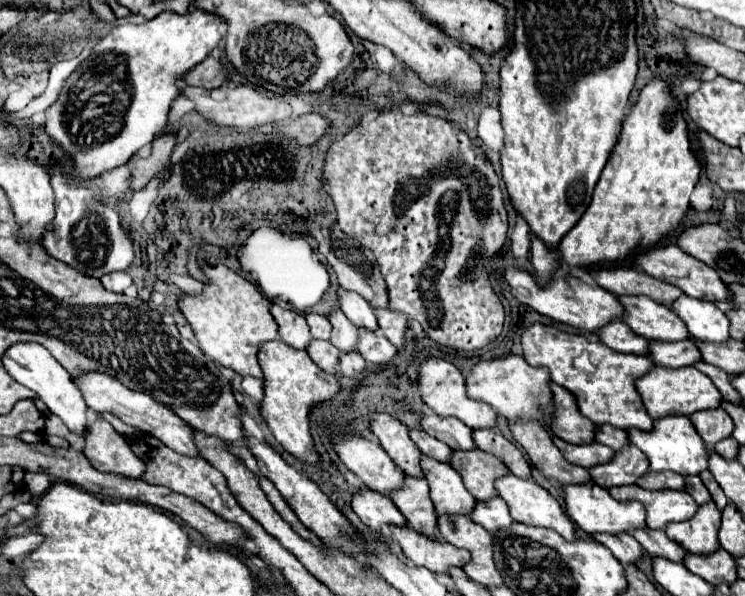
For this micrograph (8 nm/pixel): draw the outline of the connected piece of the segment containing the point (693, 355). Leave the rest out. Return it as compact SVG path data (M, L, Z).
M685 339L679 343L651 343L651 359L655 365L665 369L679 369L679 367L693 367L697 361L701 361L701 351L695 345L695 341Z

